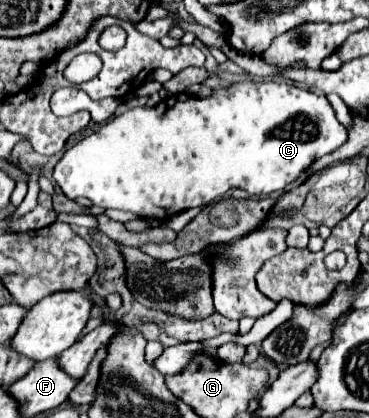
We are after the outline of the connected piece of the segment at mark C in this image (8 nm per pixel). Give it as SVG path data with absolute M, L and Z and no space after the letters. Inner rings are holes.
M242 81L242 83L234 83L234 85L228 85L228 87L214 89L212 95L208 95L208 97L194 97L192 93L178 93L178 95L170 95L168 99L160 101L152 109L134 107L134 109L124 111L122 115L118 115L118 117L110 119L108 123L104 123L92 135L78 141L72 149L68 149L64 153L64 157L58 161L58 165L54 167L54 181L60 185L62 193L68 199L86 197L94 205L100 205L104 209L122 209L122 211L136 213L142 219L156 219L158 217L158 219L168 221L168 217L180 213L188 207L202 207L202 205L218 201L228 189L244 189L250 195L258 195L258 197L276 193L276 191L284 189L286 185L294 183L314 159L320 159L322 155L338 149L344 141L346 141L346 127L342 123L338 123L338 119L334 115L334 109L332 109L332 105L328 103L328 99L324 95L316 95L316 93L306 91L306 89L300 89L300 87L294 87L294 85L288 85L288 83L278 83L278 81L258 81L258 83L256 81Z

